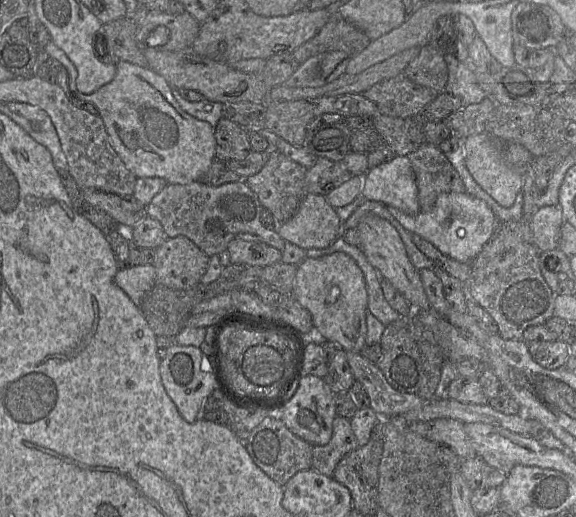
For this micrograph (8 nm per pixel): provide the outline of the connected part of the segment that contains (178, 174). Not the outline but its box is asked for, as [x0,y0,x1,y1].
[43,42,215,184]

